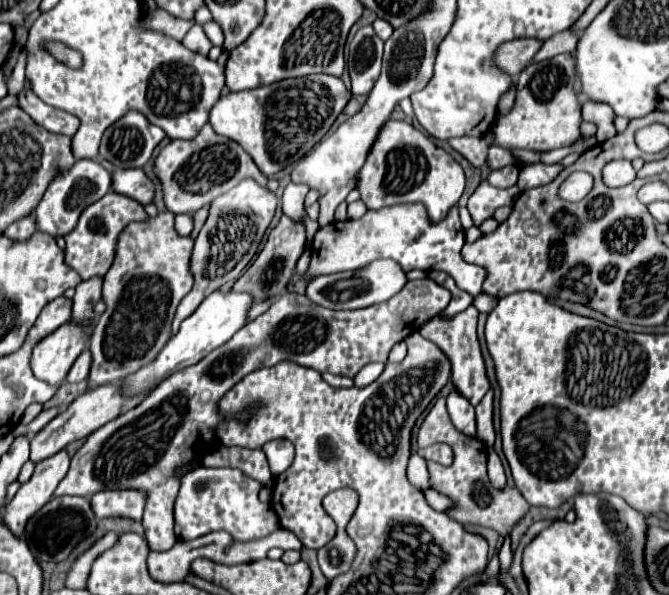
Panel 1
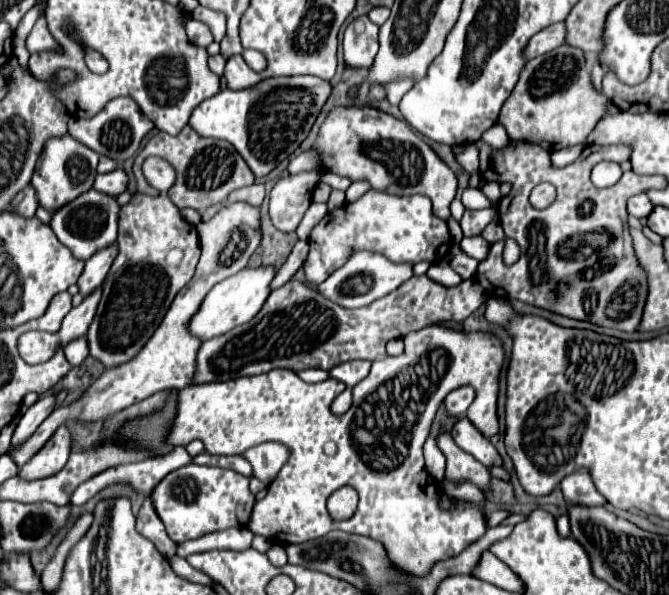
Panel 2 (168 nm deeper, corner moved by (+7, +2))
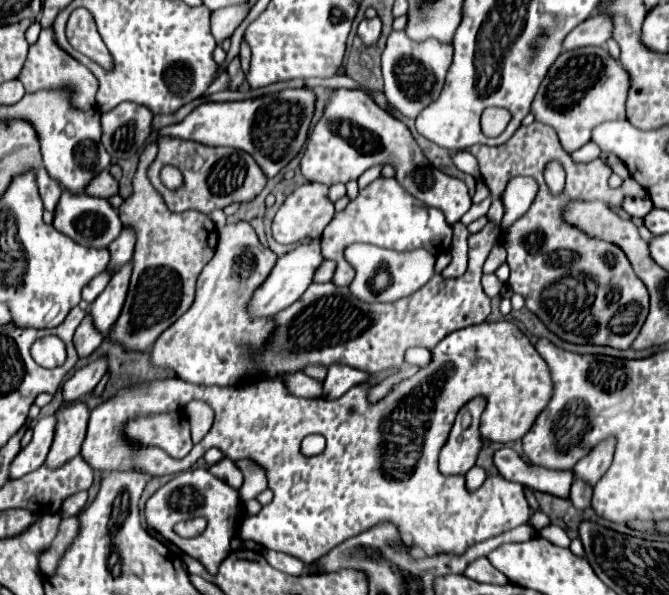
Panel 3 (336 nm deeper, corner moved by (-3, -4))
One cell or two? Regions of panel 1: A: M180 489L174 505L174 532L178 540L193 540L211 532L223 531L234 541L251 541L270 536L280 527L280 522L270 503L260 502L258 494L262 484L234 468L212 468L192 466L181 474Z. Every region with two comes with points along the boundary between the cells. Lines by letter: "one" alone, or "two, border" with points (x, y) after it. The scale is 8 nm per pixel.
A: one

